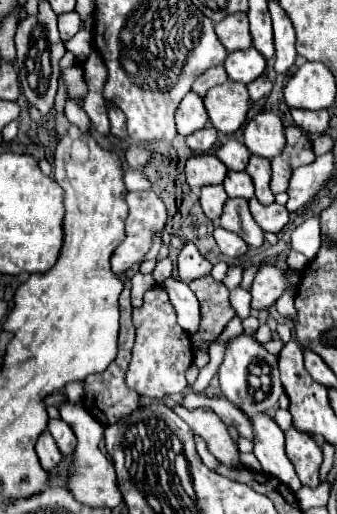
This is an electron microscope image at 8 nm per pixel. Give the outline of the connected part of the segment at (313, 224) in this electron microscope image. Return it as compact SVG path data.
M319 217L305 219L303 225L299 225L291 235L291 249L303 253L309 261L317 255L321 247L321 231L319 231Z

